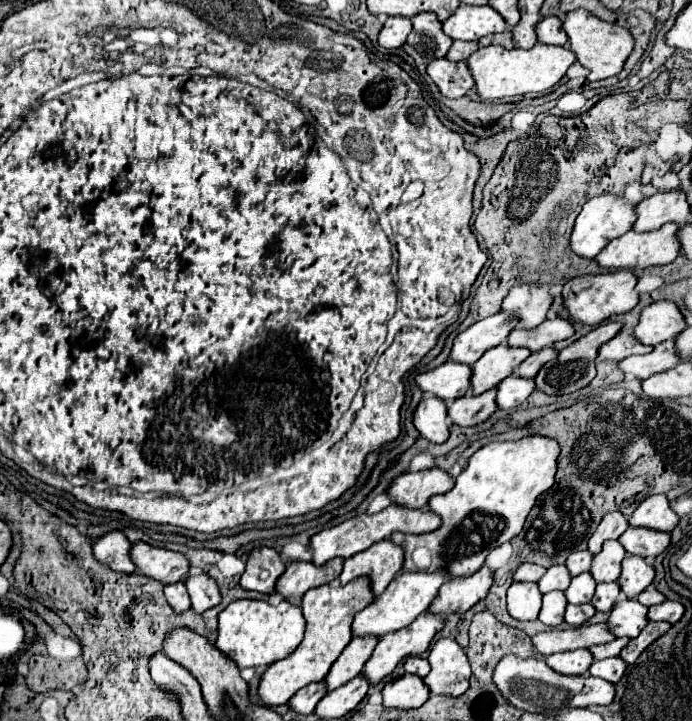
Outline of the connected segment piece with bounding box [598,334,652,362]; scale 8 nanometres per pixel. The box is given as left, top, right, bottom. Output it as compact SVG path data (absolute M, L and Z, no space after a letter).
M618 334L618 336L614 336L612 340L608 340L608 342L604 342L604 344L600 346L598 358L618 362L618 360L622 360L622 358L626 358L626 356L646 354L646 352L650 352L650 350L652 350L650 346L640 344L640 342L638 342L636 338L632 338L630 334Z

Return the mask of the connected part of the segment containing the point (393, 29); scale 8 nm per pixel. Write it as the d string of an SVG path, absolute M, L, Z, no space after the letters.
M390 16L386 24L380 30L378 44L384 48L400 48L406 42L406 36L412 30L412 20L410 18L400 18L400 16Z

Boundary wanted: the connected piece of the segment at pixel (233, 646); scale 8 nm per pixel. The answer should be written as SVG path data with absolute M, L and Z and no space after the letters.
M234 600L230 602L220 614L218 614L218 638L216 638L216 646L230 656L238 668L246 668L246 666L268 666L284 656L288 656L288 652L292 652L304 638L304 628L306 628L306 618L300 610L300 606L290 604L288 600L282 600L278 606L272 606L268 602L262 600Z

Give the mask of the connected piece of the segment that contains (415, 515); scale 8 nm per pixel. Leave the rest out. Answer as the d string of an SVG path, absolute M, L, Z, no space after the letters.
M388 506L378 514L362 514L362 516L350 518L350 520L338 524L338 526L334 526L334 528L328 528L328 530L314 534L310 538L310 550L314 554L312 564L322 566L334 556L340 556L340 558L354 556L356 552L370 548L374 542L388 538L392 532L422 534L422 532L432 532L438 526L440 526L440 518L436 518L436 514L432 514L428 510L410 510L410 508L400 508L400 506Z

